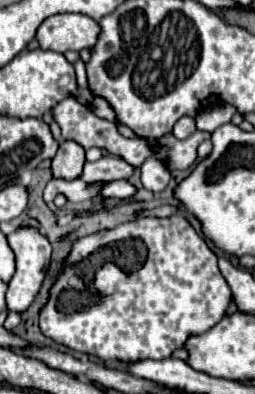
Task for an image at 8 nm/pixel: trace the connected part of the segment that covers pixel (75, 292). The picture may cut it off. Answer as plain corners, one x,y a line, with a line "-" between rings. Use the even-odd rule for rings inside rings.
149,216
149,218
139,218
135,222
127,222
127,224
121,224
119,228
115,230
107,230
107,232
99,232
99,234
91,234
91,236
85,236
85,238
79,238
75,244
73,244
73,252
71,256
67,258
63,270
61,270
61,276
57,278
57,282
53,284
51,288
51,294
49,294
49,302
45,304
45,308
41,310
41,332
51,338
53,342
61,344
61,346
67,346
71,350
77,350
77,352
83,352
83,354
91,354
91,356
97,356
101,358
103,362
139,362
139,360
163,360
163,358
169,358
177,348
185,348
185,342
189,336
195,336
195,334
203,334
207,332
209,328
213,328
227,312
231,304
231,290
227,288
227,282
225,278
221,276
219,268
217,268
217,256
211,252
211,248
205,244
205,240
191,228
191,224
183,218
183,216
169,216
169,218
155,218
155,216
-
139,240
145,244
147,248
147,258
143,262
143,266
139,268

